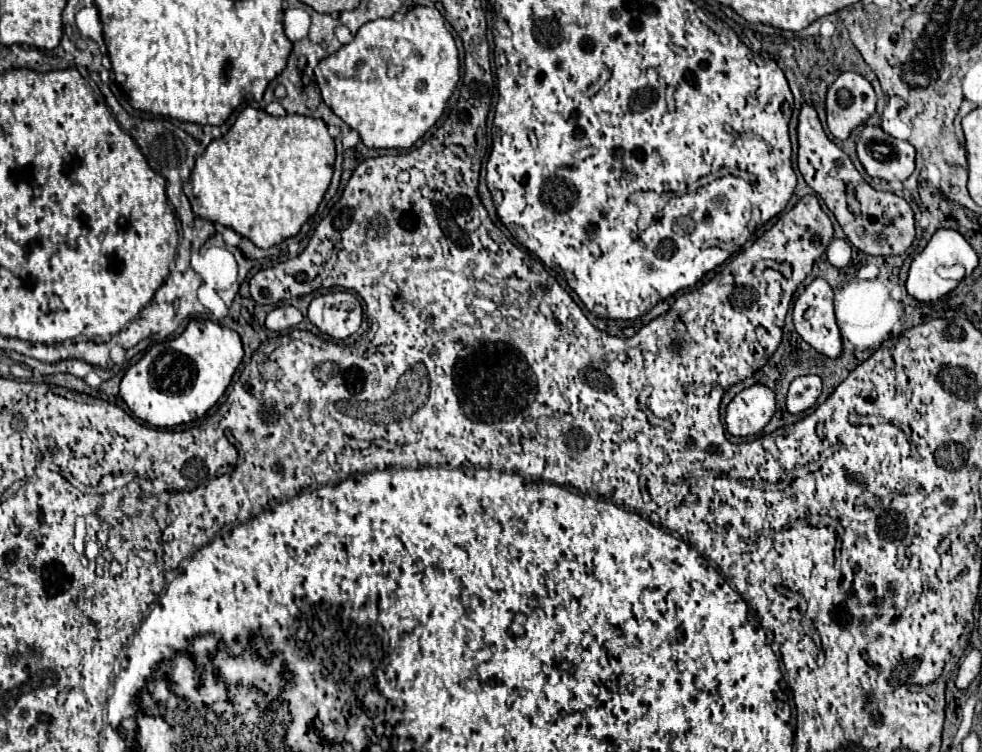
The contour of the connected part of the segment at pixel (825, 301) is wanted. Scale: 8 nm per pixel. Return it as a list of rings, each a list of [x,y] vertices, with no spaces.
[[[815,279],[805,287],[793,305],[797,333],[819,353],[839,357],[841,333],[833,313],[833,291],[825,279]]]

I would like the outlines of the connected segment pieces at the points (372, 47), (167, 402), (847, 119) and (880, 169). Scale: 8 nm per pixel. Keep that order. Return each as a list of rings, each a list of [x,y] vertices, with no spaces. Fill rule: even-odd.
[[[413,7],[401,21],[375,19],[365,23],[355,39],[315,67],[315,81],[327,107],[361,135],[367,147],[409,149],[443,115],[459,81],[459,57],[453,35],[435,7]]]
[[[193,319],[173,341],[153,345],[121,379],[119,395],[127,407],[155,427],[175,427],[207,413],[229,387],[243,359],[241,339],[233,329]]]
[[[849,71],[841,73],[833,85],[827,91],[825,99],[825,109],[827,109],[827,127],[837,139],[847,139],[849,133],[863,121],[867,121],[875,113],[875,91],[867,79],[861,75]]]
[[[877,125],[863,127],[863,131],[857,139],[857,157],[871,177],[879,177],[885,181],[905,181],[915,169],[915,149],[907,141],[899,141],[899,139],[887,135]]]

